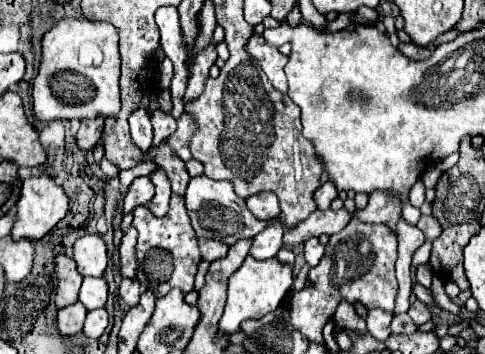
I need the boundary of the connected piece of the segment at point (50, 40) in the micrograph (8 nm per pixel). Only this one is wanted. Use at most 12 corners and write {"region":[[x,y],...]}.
{"region":[[61,19],[33,83],[41,121],[119,113],[117,31]]}

